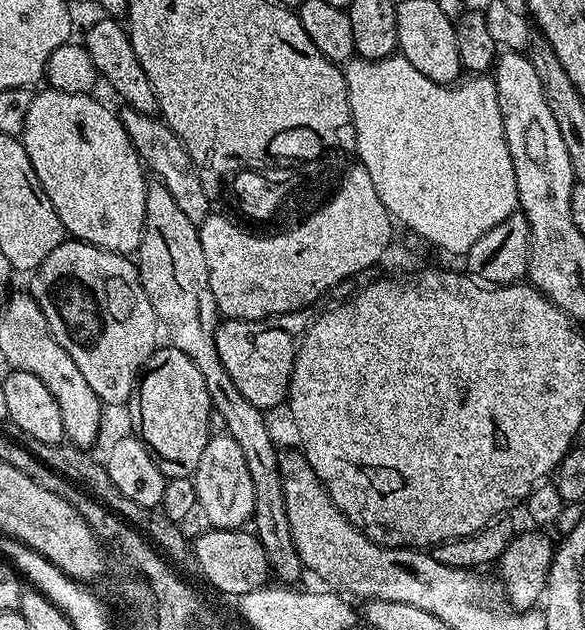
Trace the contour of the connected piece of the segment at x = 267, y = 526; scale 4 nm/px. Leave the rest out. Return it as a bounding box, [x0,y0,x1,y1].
[136,182,304,585]

